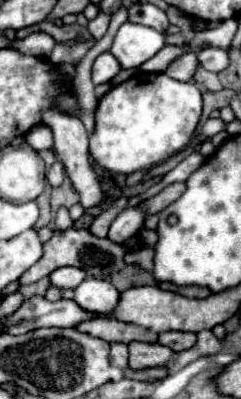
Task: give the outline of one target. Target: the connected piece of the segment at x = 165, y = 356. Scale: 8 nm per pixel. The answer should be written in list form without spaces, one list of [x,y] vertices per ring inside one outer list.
[[[131,342],[129,344],[129,368],[131,370],[145,370],[153,366],[165,366],[173,358],[173,350],[161,344],[145,344],[145,342]]]

